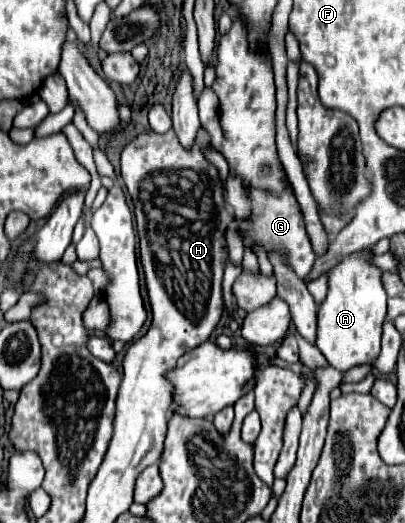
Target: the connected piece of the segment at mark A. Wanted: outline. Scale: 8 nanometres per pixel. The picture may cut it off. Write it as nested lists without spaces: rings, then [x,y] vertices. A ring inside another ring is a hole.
[[[360,252],[332,268],[328,272],[330,292],[322,308],[318,308],[316,346],[328,364],[340,372],[360,364],[372,364],[380,354],[382,324],[386,320],[386,290],[380,280],[380,270],[370,264],[370,258],[370,252]]]

